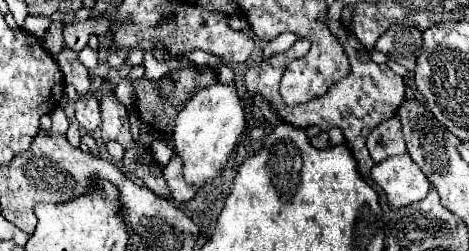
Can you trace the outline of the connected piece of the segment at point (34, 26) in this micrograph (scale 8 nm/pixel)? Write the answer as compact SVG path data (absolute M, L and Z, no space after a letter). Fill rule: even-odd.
M28 17L22 29L24 29L26 33L32 33L32 35L36 35L36 37L42 37L42 35L46 33L46 29L50 27L50 23L52 23L50 17Z

